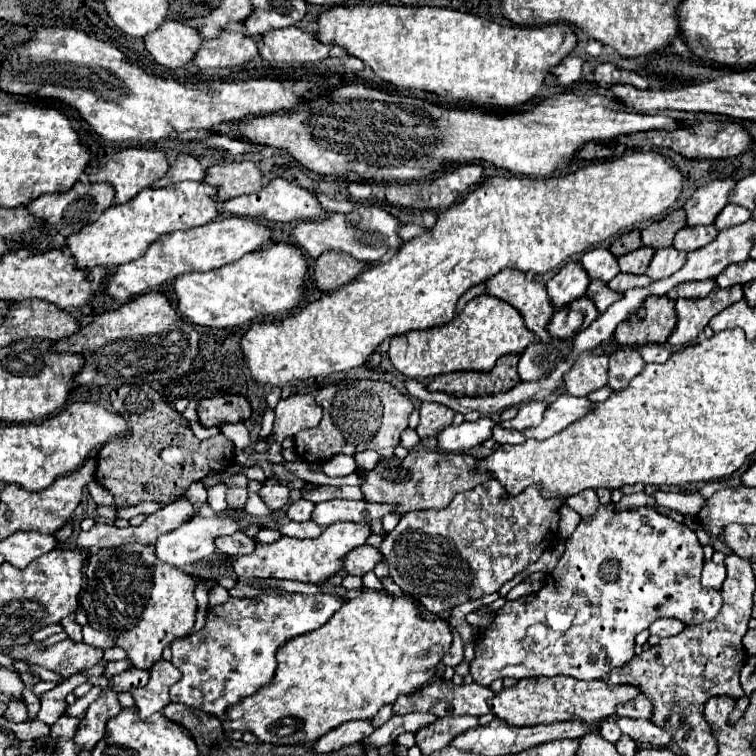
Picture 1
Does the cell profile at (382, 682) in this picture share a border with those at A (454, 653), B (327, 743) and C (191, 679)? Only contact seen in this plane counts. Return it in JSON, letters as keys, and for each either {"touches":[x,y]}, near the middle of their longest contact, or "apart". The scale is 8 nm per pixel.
{"A":{"touches":[450,642]},"B":{"touches":[339,725]},"C":{"touches":[276,659]}}

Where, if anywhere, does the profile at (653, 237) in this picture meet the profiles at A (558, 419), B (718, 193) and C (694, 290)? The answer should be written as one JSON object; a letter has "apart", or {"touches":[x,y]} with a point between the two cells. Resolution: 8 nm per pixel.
{"A":"apart","B":{"touches":[685,215]},"C":"apart"}

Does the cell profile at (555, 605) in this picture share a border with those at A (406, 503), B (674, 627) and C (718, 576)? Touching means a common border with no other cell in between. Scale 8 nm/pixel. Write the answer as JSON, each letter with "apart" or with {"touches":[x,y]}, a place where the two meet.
{"A":"apart","B":{"touches":[669,617]},"C":{"touches":[702,584]}}

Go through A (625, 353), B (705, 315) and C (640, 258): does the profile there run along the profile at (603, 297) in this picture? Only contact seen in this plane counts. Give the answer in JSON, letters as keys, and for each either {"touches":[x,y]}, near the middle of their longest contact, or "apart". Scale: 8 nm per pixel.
{"A":"apart","B":"apart","C":"apart"}

